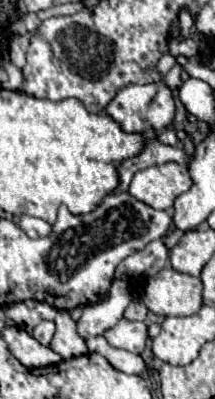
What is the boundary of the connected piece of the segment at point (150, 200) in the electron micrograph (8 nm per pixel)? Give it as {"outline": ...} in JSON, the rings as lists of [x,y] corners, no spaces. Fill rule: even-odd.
{"outline":[[[167,162],[139,170],[129,186],[129,194],[155,210],[169,210],[173,200],[191,188],[189,170],[181,164]]]}

